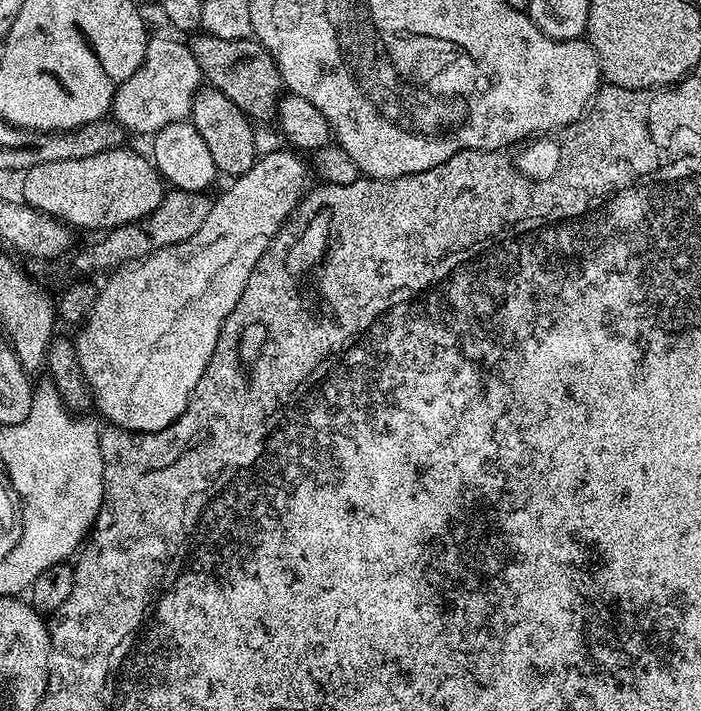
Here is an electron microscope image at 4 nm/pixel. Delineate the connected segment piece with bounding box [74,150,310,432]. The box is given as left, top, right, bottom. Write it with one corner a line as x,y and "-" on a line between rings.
279,150
261,156
254,162
254,166
250,166
250,170
246,170
246,174
235,177
229,183
232,185
220,197
217,195
213,199
210,206
210,214
206,214
206,222
202,222
201,228
198,229
198,234
186,238
186,242
178,242
174,246
166,246
162,250
151,252
143,260
137,260
115,269
107,277
109,280
105,284
102,284
93,308
89,310
88,316
85,317
83,323
79,325
78,331
80,333
75,334
74,341
78,365
81,367
85,382
88,384
88,389
91,392
91,403
94,405
95,410
97,408
108,419
107,423
111,427
124,428
128,432
157,432
173,424
186,410
186,406
194,394
194,386
198,386
198,378
202,378
202,374
214,354
214,346
220,337
224,319
232,313
234,306
238,306
238,298
242,298
242,290
246,290
246,282
250,278
254,266
258,266
258,262
262,258
262,254
267,250
269,242
280,233
280,228
284,224
284,221
291,216
293,210
298,207
300,201
304,199
309,191
309,161
307,164
304,161
307,159
303,155
297,154
292,150
287,151

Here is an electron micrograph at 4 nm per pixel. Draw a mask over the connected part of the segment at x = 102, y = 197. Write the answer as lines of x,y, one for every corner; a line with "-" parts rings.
121,146
114,150
106,150
102,154
94,154
90,158
70,158
62,162
42,162
38,166
23,173
23,203
37,208
42,214
61,220
73,230
85,228
88,232
100,232
118,228
123,224
133,224
144,216
150,215
162,202
166,191
165,181
155,164
147,155
135,152
129,146

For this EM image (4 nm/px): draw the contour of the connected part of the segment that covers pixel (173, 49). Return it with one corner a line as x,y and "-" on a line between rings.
153,35
140,68
118,86
112,103
111,119
121,124
129,133
148,132
155,134
162,126
191,117
192,103
202,87
202,77
198,62
191,47
180,40
168,36

